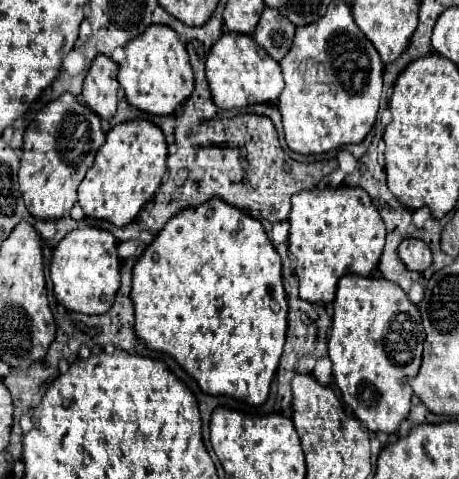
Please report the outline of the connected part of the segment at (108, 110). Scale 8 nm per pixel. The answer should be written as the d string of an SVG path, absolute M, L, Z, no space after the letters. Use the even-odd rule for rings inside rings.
M99 55L93 59L91 69L87 71L83 83L83 101L93 113L99 113L101 119L111 119L117 111L117 69L119 65L113 63L109 57Z

